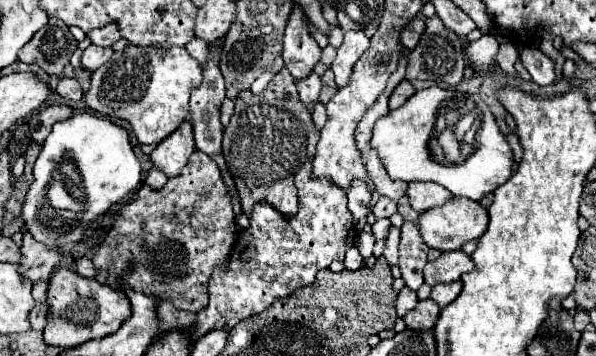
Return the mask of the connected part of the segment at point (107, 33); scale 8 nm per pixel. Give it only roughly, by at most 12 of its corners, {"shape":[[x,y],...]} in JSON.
{"shape":[[118,26],[90,30],[94,46],[112,46],[120,40]]}

